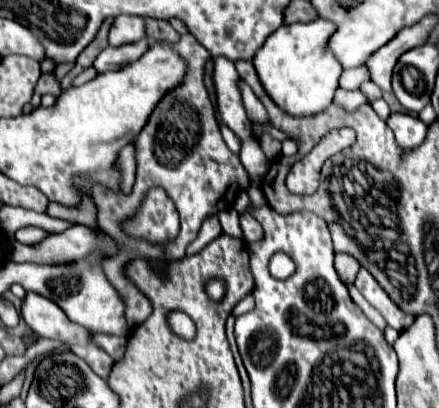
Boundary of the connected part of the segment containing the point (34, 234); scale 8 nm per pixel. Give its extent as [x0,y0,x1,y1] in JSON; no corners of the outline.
[16,228,48,244]

